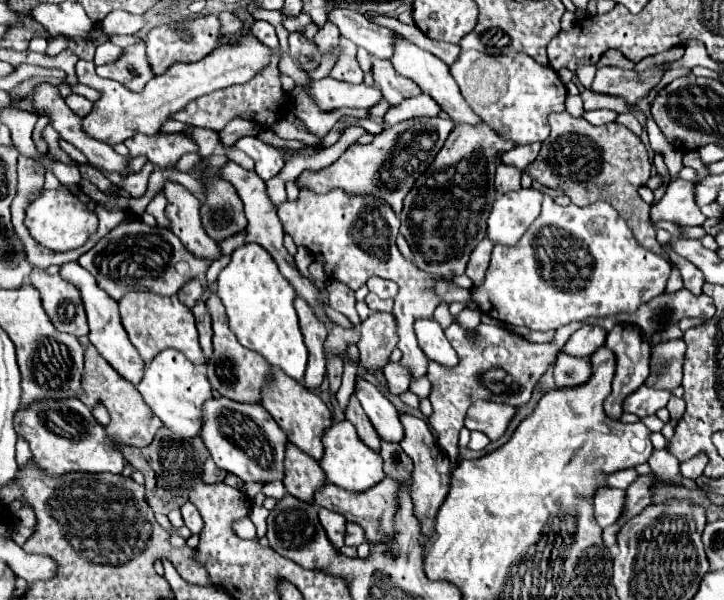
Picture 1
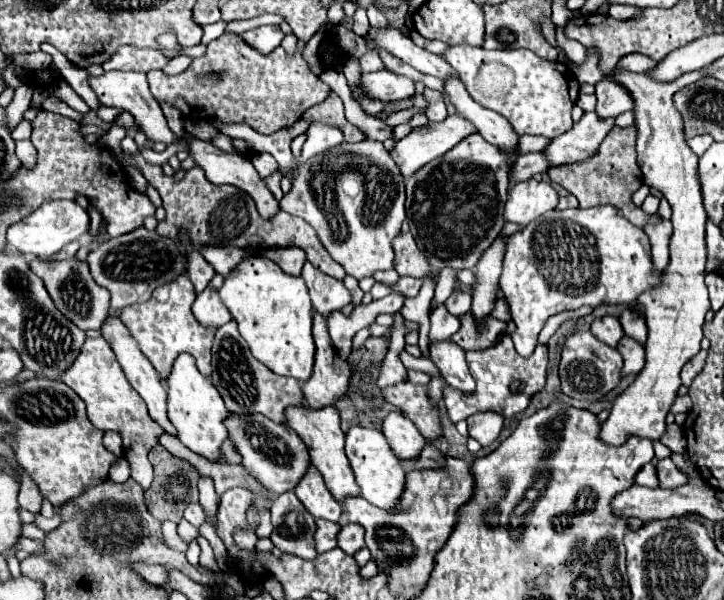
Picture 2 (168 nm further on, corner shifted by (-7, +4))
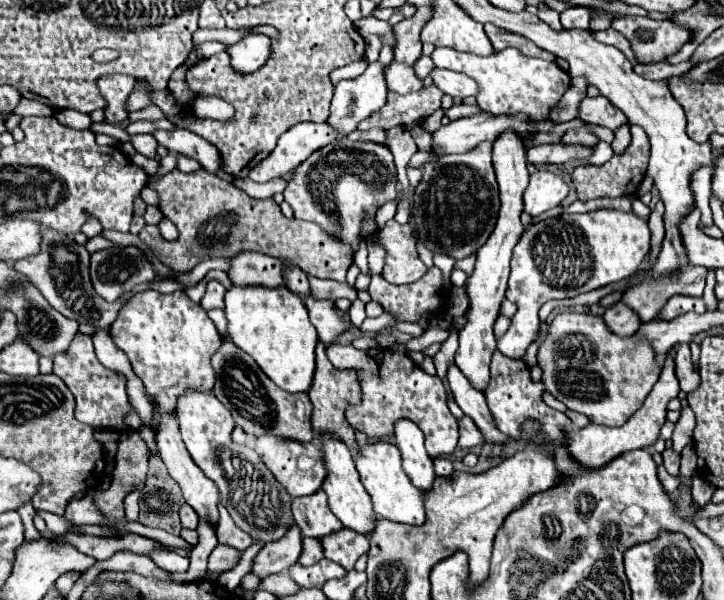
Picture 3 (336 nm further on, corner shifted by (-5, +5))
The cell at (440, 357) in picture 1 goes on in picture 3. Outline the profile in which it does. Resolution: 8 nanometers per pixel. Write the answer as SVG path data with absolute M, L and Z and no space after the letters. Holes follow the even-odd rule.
M455 364L449 366L447 380L449 380L451 392L455 396L455 402L475 422L475 426L483 434L483 440L489 444L507 444L509 436L505 436L501 430L497 430L483 392L471 388L467 378L463 376L463 372L459 372L459 368L455 368Z

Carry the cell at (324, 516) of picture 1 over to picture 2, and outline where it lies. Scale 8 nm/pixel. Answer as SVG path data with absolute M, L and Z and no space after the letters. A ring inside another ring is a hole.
M317 519L317 531L315 531L315 545L319 553L325 553L333 547L337 547L337 533L341 531L339 523Z

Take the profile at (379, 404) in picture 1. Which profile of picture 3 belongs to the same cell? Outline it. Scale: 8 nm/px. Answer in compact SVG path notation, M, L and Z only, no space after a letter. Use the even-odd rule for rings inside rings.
M399 420L395 426L395 442L403 456L403 470L411 478L411 482L429 492L435 482L433 460L423 446L423 432L411 420Z

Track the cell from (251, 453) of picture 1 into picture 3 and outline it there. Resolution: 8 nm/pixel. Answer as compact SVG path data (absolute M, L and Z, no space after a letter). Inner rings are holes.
M261 436L261 438L257 438L255 450L293 498L309 496L309 494L317 492L327 478L327 468L323 464L323 450L317 442L299 444L293 440L279 440L277 436Z

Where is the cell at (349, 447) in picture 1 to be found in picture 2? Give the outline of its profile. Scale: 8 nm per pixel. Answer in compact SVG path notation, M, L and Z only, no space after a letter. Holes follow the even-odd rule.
M353 425L347 431L345 439L347 439L345 453L347 453L347 459L351 463L355 481L357 481L357 485L361 489L361 497L367 499L369 503L381 507L381 509L393 509L393 507L397 507L403 483L405 483L405 471L401 469L399 457L393 453L393 449L385 441L383 433L377 431L377 429Z

